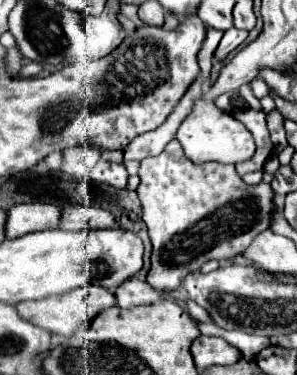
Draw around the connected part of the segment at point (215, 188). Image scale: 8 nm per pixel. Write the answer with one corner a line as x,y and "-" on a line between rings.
176,138
160,156
144,158
138,176
142,220
152,234
152,266
146,280
160,292
176,290
188,272
208,260
238,256
270,224
274,198
270,184
246,186
232,164
194,164
184,156

